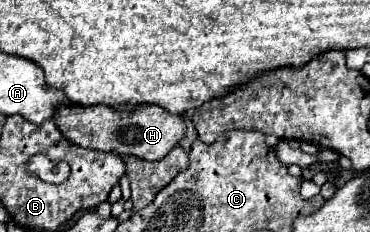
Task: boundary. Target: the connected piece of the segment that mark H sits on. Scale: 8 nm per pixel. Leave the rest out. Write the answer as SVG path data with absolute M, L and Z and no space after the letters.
M75 104L73 108L61 106L61 110L57 110L55 114L55 122L61 132L77 146L117 152L119 156L137 156L143 160L161 160L163 156L167 156L169 150L179 146L187 132L183 116L169 114L155 104L141 104L141 108L135 108L135 112L105 108L103 104L93 108L81 108Z

